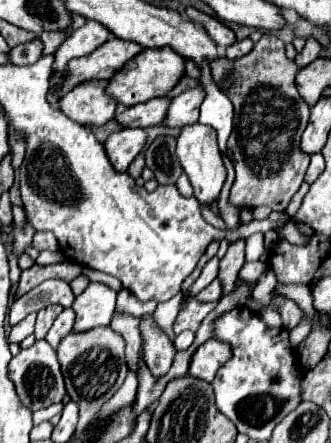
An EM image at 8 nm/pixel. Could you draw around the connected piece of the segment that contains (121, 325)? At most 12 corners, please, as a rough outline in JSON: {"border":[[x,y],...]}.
{"border":[[115,313],[109,325],[123,335],[127,365],[139,371],[141,333],[139,319]]}

